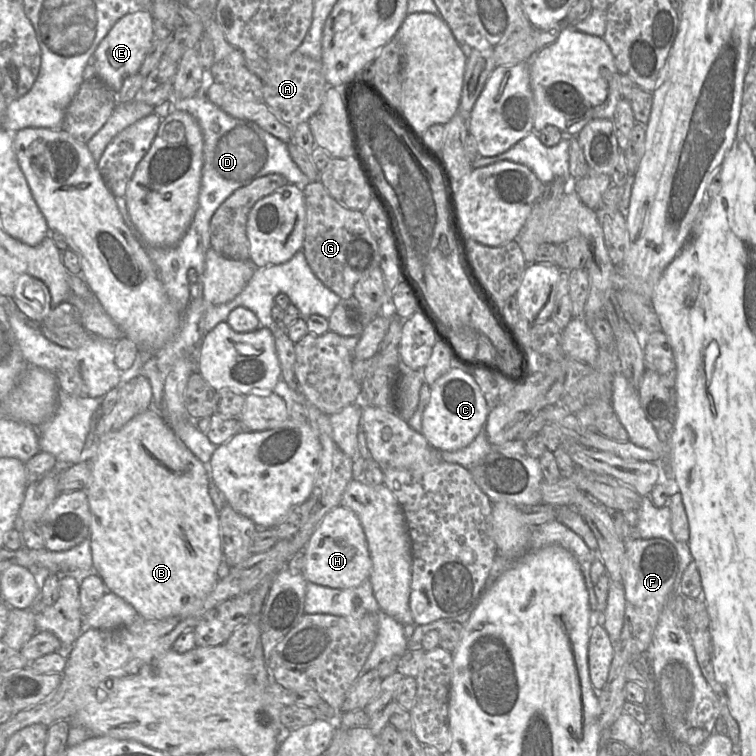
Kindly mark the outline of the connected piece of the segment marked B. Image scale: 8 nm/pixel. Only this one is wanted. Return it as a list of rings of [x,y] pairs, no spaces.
[[[153,403],[152,407],[133,417],[120,429],[103,436],[94,459],[89,462],[91,462],[91,476],[85,491],[91,513],[90,540],[93,571],[102,578],[107,591],[123,598],[146,619],[161,620],[194,615],[218,582],[218,570],[223,562],[219,515],[209,495],[208,478],[203,463],[177,437]]]

